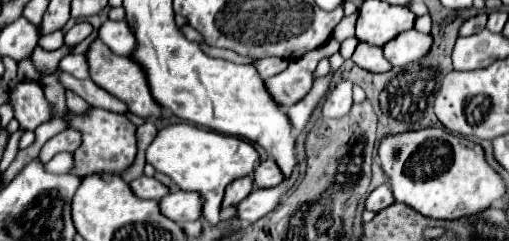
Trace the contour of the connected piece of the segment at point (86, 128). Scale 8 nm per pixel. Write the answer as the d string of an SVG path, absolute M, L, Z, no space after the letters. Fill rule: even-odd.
M91 107L87 113L83 115L75 115L73 111L65 113L65 119L69 123L69 129L75 129L81 133L81 147L73 153L73 169L71 175L77 177L85 177L91 173L113 173L113 175L121 175L123 171L127 171L137 155L137 139L135 139L135 125L125 117L125 115L117 115L117 113L109 113L105 109L95 109Z

